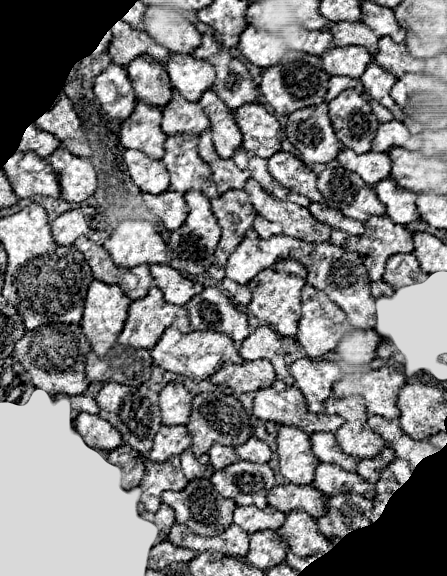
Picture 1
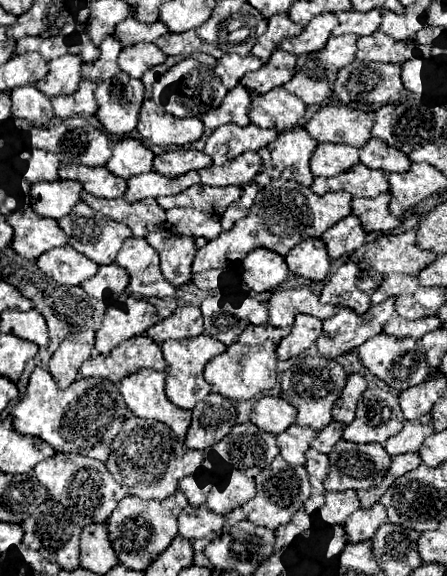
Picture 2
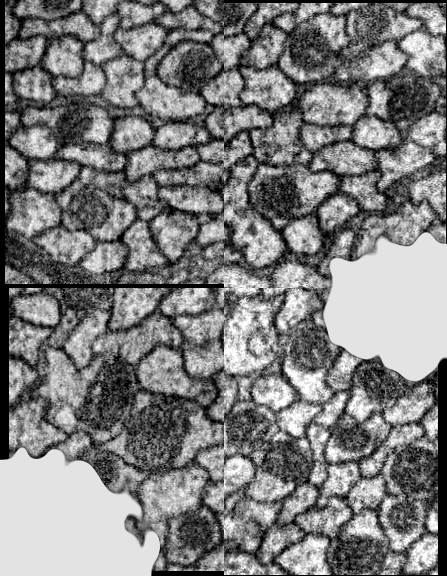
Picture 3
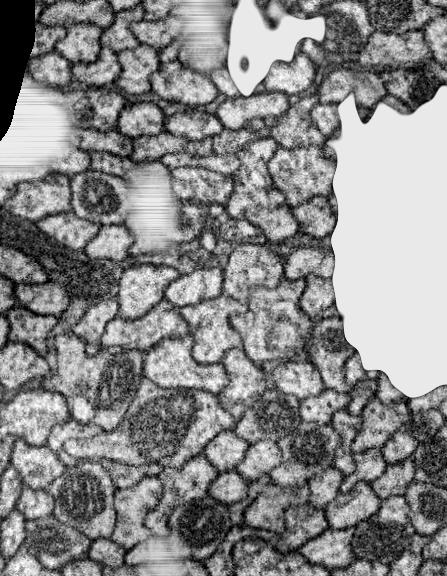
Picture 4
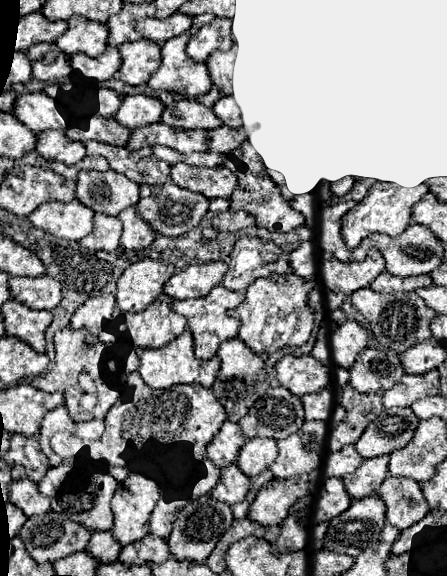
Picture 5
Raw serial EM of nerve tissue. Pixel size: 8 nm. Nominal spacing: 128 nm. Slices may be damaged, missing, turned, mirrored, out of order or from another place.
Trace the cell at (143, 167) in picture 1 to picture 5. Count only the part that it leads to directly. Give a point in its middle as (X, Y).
(67, 220)

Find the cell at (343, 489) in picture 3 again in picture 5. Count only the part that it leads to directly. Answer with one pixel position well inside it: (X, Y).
(337, 465)

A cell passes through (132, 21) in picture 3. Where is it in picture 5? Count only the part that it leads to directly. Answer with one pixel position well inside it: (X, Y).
(168, 0)

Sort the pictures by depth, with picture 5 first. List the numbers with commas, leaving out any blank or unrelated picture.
5, 4, 3, 2, 1

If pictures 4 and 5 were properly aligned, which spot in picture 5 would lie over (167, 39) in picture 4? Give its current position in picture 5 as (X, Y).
(170, 37)

